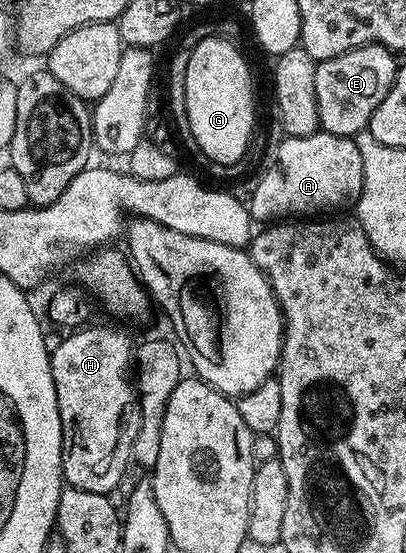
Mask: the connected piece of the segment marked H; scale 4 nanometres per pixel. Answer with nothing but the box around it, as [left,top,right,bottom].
[50,325,140,494]

